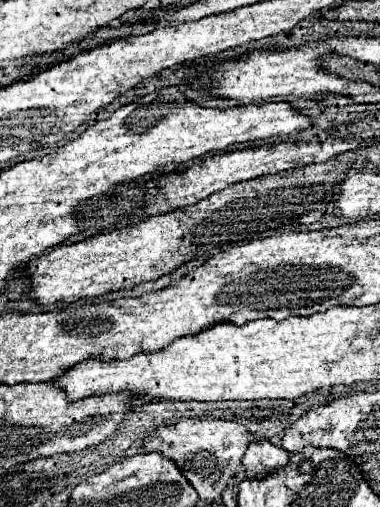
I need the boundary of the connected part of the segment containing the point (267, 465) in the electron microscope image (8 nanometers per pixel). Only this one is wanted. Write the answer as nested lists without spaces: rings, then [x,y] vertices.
[[[267,439],[249,443],[241,459],[241,463],[245,465],[245,473],[251,477],[267,475],[267,471],[275,471],[275,467],[287,465],[287,461],[289,461],[289,453]]]

